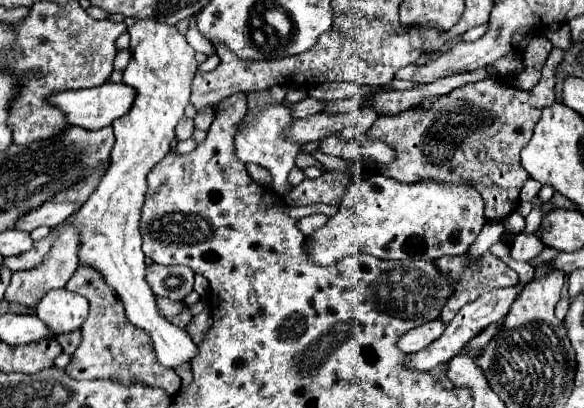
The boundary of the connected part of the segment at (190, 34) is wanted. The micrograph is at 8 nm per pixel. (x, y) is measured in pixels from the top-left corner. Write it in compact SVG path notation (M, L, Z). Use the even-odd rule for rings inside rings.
M191 19L189 28L185 34L187 42L194 48L196 52L201 52L210 56L216 53L216 50L208 40L206 40L198 29L196 28L196 21L195 19Z

